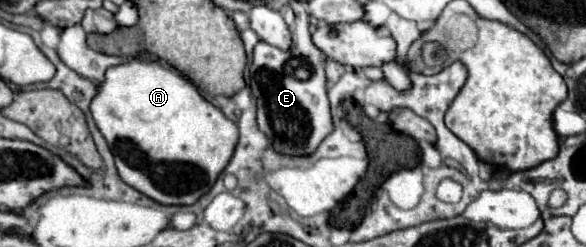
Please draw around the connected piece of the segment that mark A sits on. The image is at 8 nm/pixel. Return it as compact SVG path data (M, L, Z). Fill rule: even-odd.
M143 56L134 57L128 64L108 68L106 80L98 86L98 94L92 100L90 110L116 158L120 178L164 206L192 206L200 196L204 196L228 166L238 140L236 124L204 100L194 84L176 70L150 62Z

